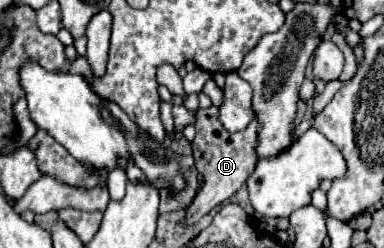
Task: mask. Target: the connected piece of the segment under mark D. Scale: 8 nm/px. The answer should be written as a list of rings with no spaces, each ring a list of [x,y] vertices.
[[[216,106],[198,110],[196,138],[192,142],[192,156],[196,160],[198,172],[204,178],[204,184],[202,184],[200,192],[194,196],[192,204],[188,206],[188,214],[186,214],[188,224],[196,224],[204,214],[208,214],[212,208],[216,208],[224,200],[228,200],[234,192],[240,190],[240,186],[254,172],[254,168],[258,164],[258,156],[256,156],[258,130],[260,130],[260,122],[258,122],[258,118],[254,118],[244,132],[232,134],[232,132],[226,132],[226,128],[222,128]]]

